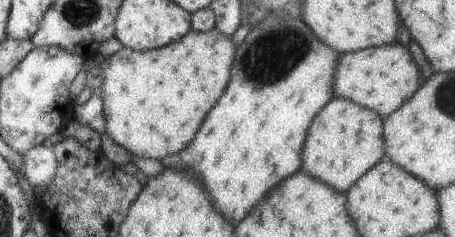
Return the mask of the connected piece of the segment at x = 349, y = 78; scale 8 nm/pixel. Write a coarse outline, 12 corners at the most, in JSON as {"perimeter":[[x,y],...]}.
{"perimeter":[[398,42],[342,53],[333,96],[384,119],[424,82]]}

